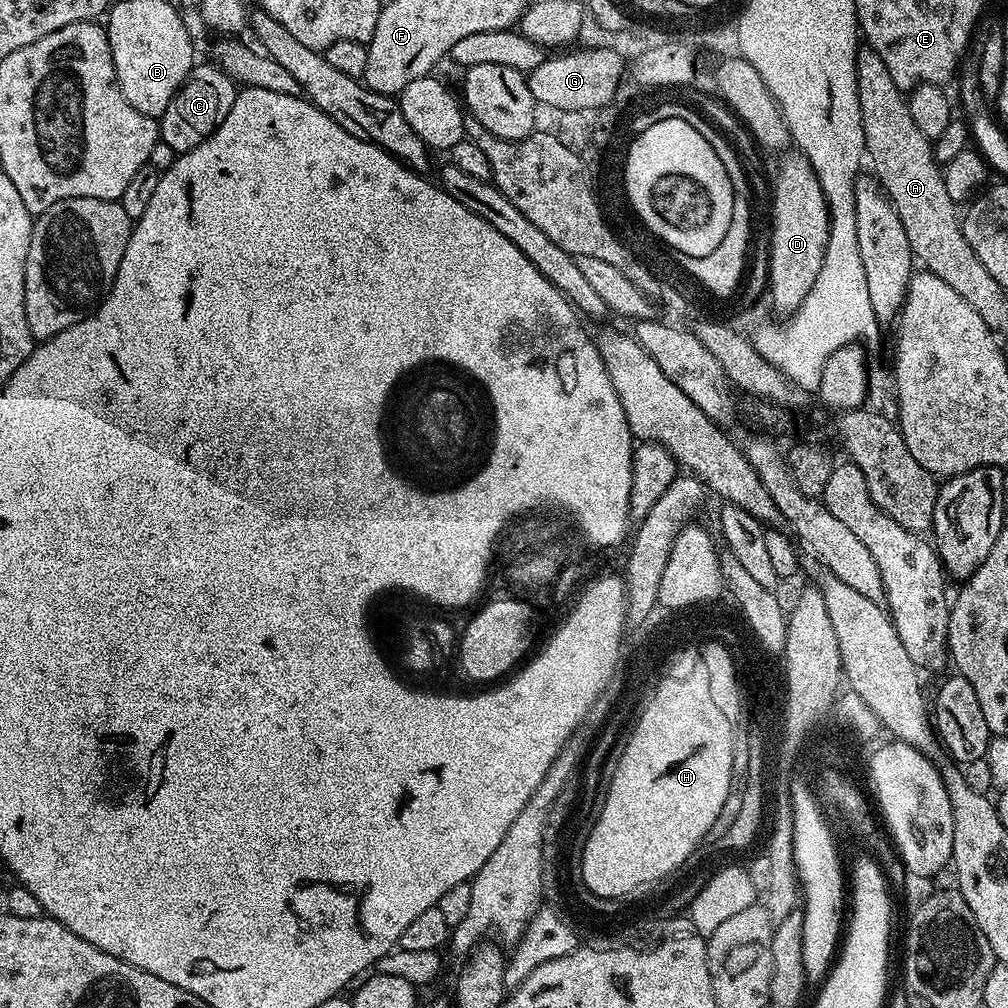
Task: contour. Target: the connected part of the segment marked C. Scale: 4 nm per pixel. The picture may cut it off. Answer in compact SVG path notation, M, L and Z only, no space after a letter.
M197 63L193 67L185 78L184 85L174 94L170 106L166 106L164 113L158 117L160 139L178 154L189 152L198 146L198 142L206 139L220 125L222 118L230 114L230 106L234 106L237 85L215 63L207 63Z

